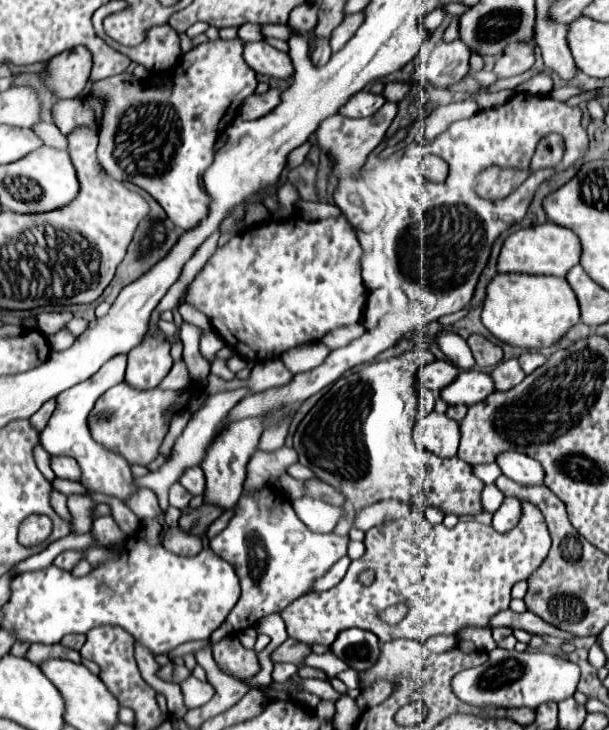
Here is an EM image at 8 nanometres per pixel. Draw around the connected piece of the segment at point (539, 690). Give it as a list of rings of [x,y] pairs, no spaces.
[[[495,648],[489,654],[489,660],[481,666],[467,668],[451,680],[455,696],[467,704],[485,708],[537,708],[545,702],[561,702],[573,696],[579,682],[579,668],[573,662],[561,660],[545,652],[517,652]]]

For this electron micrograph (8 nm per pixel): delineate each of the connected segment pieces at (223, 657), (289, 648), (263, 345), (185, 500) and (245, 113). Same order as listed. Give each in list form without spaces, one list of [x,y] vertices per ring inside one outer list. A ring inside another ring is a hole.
[[[227,636],[223,642],[213,646],[213,656],[217,666],[239,680],[245,680],[253,674],[259,672],[259,662],[257,662],[257,652],[255,650],[245,650],[239,642],[237,636]]]
[[[287,638],[279,648],[273,650],[273,654],[271,654],[271,662],[273,662],[273,664],[279,664],[279,662],[291,662],[291,664],[295,664],[295,666],[299,668],[297,674],[303,676],[303,678],[327,678],[321,670],[309,668],[309,666],[305,664],[305,658],[307,658],[309,652],[311,652],[311,650],[309,650],[307,644],[303,644],[303,642],[299,642],[299,640],[291,640],[291,638]]]
[[[345,216],[325,218],[321,222],[291,218],[279,222],[271,220],[267,226],[257,230],[255,226],[243,230],[227,246],[217,248],[191,282],[187,302],[209,316],[219,336],[239,356],[247,360],[281,358],[285,350],[321,340],[331,330],[361,322],[367,302],[367,288],[359,268],[361,254],[361,244]]]
[[[175,482],[171,488],[169,488],[169,504],[171,506],[175,506],[175,508],[185,508],[189,502],[191,502],[191,494],[179,484],[179,482]]]
[[[271,88],[265,94],[251,94],[247,98],[247,102],[241,106],[239,116],[243,120],[257,120],[265,114],[269,114],[271,110],[277,108],[277,104],[281,104],[281,90],[279,88]]]

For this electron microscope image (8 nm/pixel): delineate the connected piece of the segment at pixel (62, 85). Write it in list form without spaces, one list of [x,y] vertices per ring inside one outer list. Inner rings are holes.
[[[77,46],[47,62],[47,84],[59,98],[75,98],[89,80],[93,56],[89,48]]]

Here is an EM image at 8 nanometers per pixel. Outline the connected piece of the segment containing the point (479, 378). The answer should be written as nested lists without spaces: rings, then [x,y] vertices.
[[[463,370],[455,382],[441,390],[441,398],[447,404],[477,404],[495,392],[495,384],[491,384],[491,376],[479,370]]]

